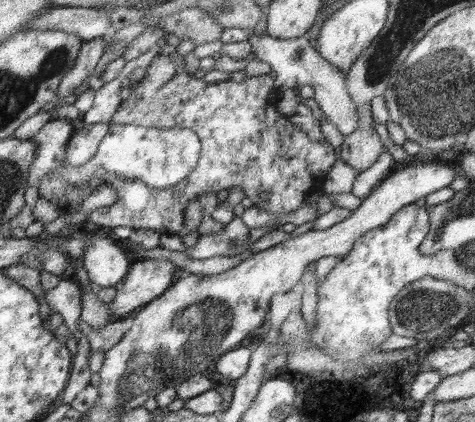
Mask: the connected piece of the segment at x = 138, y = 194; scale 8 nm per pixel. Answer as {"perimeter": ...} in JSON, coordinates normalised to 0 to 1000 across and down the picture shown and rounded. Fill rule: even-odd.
{"perimeter":[[[373,123],[356,130],[341,130],[333,126],[333,130],[320,140],[318,152],[307,161],[307,166],[309,173],[291,197],[291,204],[286,209],[278,206],[274,230],[269,230],[265,239],[257,239],[257,244],[253,244],[253,254],[236,282],[238,291],[328,306],[366,306],[379,301],[404,306],[404,310],[419,320],[421,336],[425,339],[425,372],[421,374],[421,386],[389,427],[379,429],[377,436],[356,448],[322,448],[320,443],[312,443],[307,434],[295,431],[293,427],[223,429],[223,436],[236,436],[236,441],[246,450],[251,464],[248,476],[244,476],[244,481],[240,481],[234,491],[215,491],[185,505],[179,514],[179,531],[187,524],[187,528],[198,528],[202,536],[213,536],[225,543],[238,538],[278,538],[284,545],[320,543],[320,547],[335,547],[339,555],[387,552],[387,514],[396,514],[396,486],[404,486],[404,476],[413,476],[425,460],[459,460],[461,453],[484,453],[491,445],[509,448],[514,464],[518,469],[526,469],[533,488],[556,500],[568,500],[568,505],[621,502],[623,498],[636,495],[636,481],[640,481],[644,462],[657,453],[657,443],[665,443],[665,438],[678,441],[678,419],[688,415],[691,408],[697,408],[699,400],[705,400],[707,363],[703,363],[703,353],[699,353],[691,339],[686,339],[686,344],[682,344],[682,339],[657,339],[642,310],[634,310],[623,296],[611,289],[608,275],[598,275],[594,268],[583,263],[579,187],[566,175],[518,182],[518,187],[509,194],[480,190],[438,199],[429,192],[429,187],[413,182],[413,171],[404,173],[404,164],[396,161],[396,145],[387,142],[387,135]],[[547,455],[568,455],[568,464],[562,474],[549,474],[543,464]]]}

